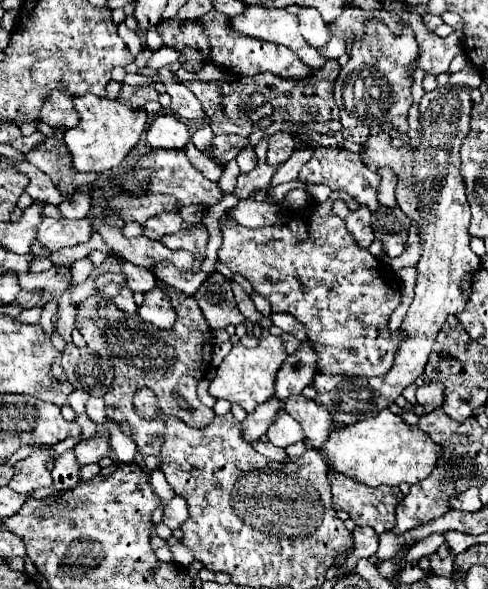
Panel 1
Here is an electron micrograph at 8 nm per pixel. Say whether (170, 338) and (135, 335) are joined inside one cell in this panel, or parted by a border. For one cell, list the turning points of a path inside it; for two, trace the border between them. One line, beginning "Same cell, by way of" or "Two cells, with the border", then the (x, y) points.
Same cell, by way of (153, 333)

